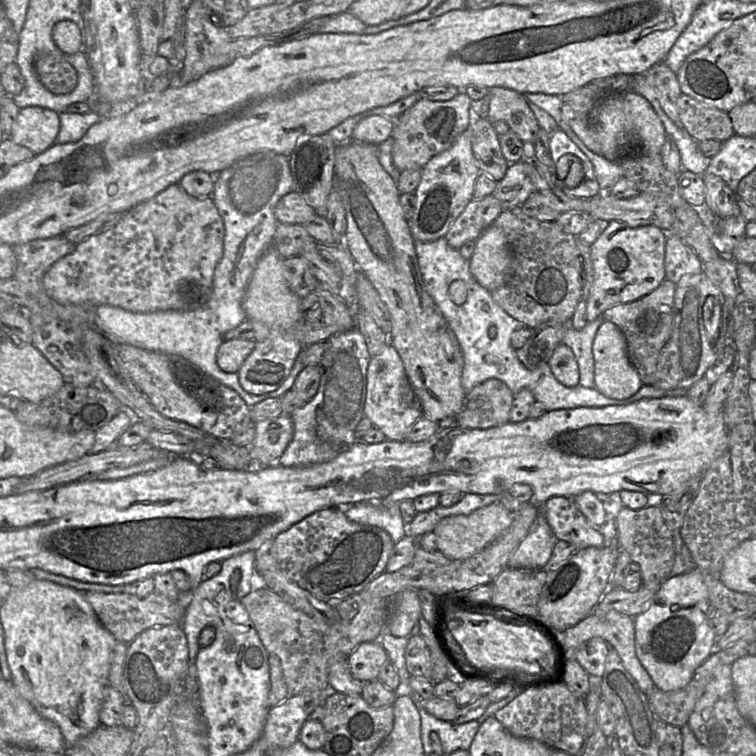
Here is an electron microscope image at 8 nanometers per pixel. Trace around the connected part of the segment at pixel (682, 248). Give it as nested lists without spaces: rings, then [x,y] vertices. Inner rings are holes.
[[[667,233],[664,266],[667,280],[675,284],[685,275],[703,272],[697,254],[675,234]]]

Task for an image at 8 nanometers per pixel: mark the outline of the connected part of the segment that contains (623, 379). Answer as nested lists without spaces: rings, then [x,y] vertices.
[[[604,321],[593,340],[595,388],[604,396],[624,400],[634,395],[643,385],[640,376],[631,364],[627,351],[627,342],[621,330],[612,322]]]

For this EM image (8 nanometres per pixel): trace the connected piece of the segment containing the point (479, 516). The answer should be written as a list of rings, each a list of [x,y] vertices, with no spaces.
[[[501,501],[475,510],[468,515],[443,518],[434,528],[438,551],[451,560],[465,560],[483,550],[511,525],[513,513]]]

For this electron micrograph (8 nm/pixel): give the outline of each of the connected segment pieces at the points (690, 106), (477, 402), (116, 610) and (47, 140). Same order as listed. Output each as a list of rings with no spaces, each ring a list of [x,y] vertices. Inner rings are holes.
[[[686,94],[678,98],[678,114],[687,132],[697,141],[727,141],[734,135],[727,112],[700,102]]]
[[[496,378],[488,379],[466,394],[462,410],[456,417],[460,428],[488,429],[509,422],[514,394]]]
[[[85,592],[84,596],[94,609],[101,624],[117,642],[131,643],[143,631],[169,625],[181,625],[186,609],[176,599],[168,599],[158,593],[139,598],[127,593]]]
[[[29,106],[19,110],[9,138],[38,155],[55,143],[59,130],[60,119],[57,112]]]

